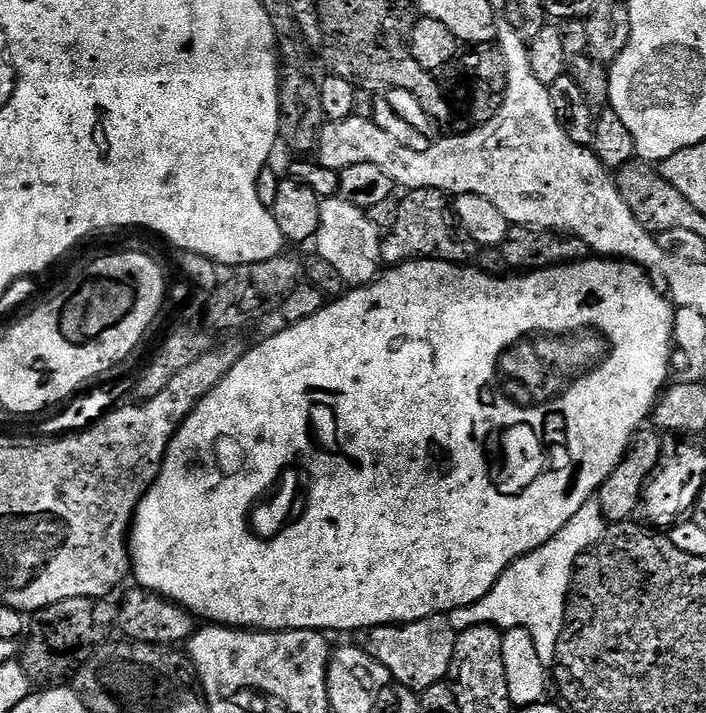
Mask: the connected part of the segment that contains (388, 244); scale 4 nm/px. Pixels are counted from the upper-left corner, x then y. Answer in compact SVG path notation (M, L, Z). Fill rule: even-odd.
M417 188L405 196L408 197L399 201L400 209L394 226L387 229L380 245L380 258L385 265L395 266L409 260L444 260L448 264L464 266L475 257L478 251L476 240L470 238L466 226L462 226L453 201L445 193L438 192L435 188Z

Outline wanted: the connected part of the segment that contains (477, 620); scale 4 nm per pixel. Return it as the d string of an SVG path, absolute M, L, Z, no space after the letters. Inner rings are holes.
M593 498L538 550L515 560L494 582L494 586L478 602L454 609L450 619L457 633L479 624L491 624L507 630L525 628L538 646L538 658L546 666L556 663L556 647L564 629L564 616L568 612L568 591L572 588L572 571L583 552L594 547L604 536L606 521L599 499Z

